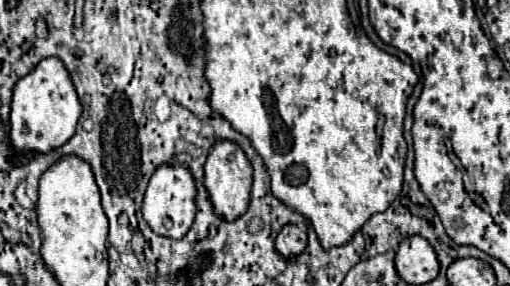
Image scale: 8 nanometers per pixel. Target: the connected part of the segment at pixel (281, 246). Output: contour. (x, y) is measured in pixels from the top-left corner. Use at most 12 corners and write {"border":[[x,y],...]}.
{"border":[[293,224],[279,232],[275,250],[285,260],[299,256],[307,234]]}

